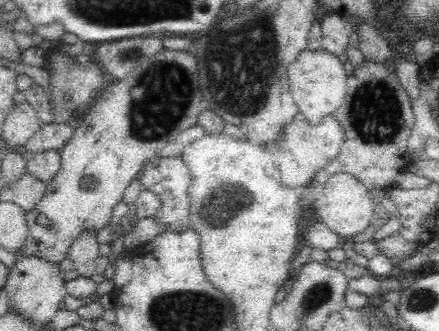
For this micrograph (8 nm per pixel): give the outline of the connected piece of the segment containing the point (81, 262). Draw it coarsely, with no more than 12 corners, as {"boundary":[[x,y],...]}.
{"boundary":[[82,230],[68,255],[80,276],[96,274],[98,234]]}

